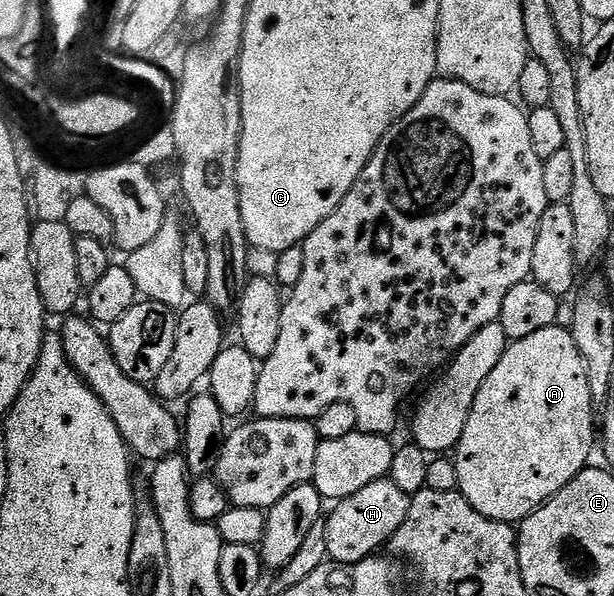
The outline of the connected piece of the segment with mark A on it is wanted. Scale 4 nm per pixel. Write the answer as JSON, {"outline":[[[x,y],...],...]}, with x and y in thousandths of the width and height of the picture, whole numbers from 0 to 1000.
{"outline":[[[902,544],[875,555],[875,562],[827,577],[816,609],[809,609],[809,616],[796,622],[796,636],[783,643],[757,723],[738,755],[746,826],[777,859],[805,874],[852,876],[868,856],[884,849],[914,817],[958,785],[963,745],[972,740],[972,706],[963,701],[963,651],[946,589],[940,589],[928,550],[910,550]]]}

